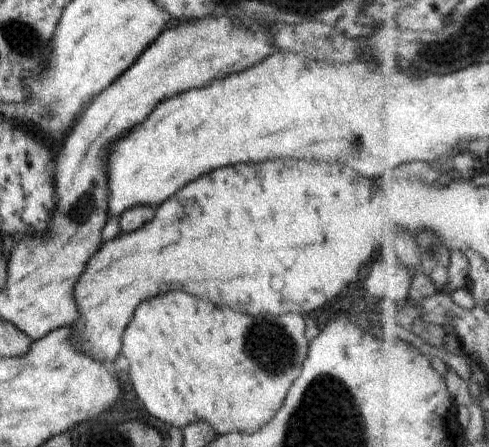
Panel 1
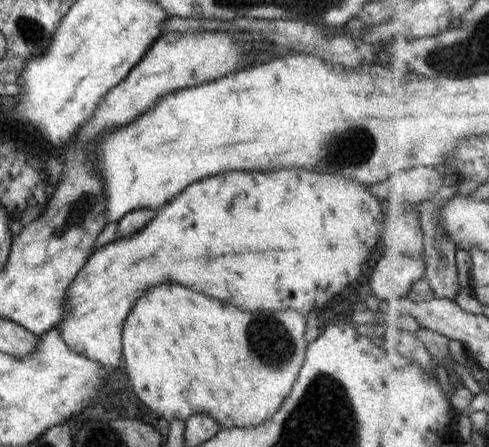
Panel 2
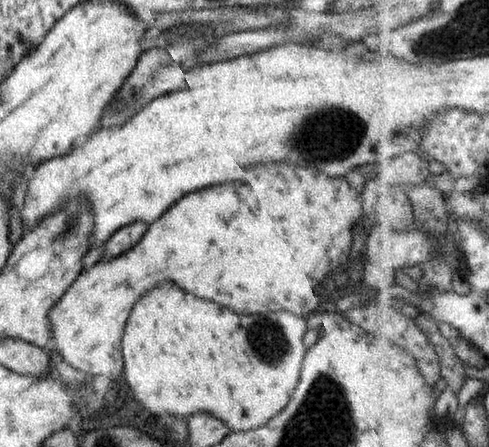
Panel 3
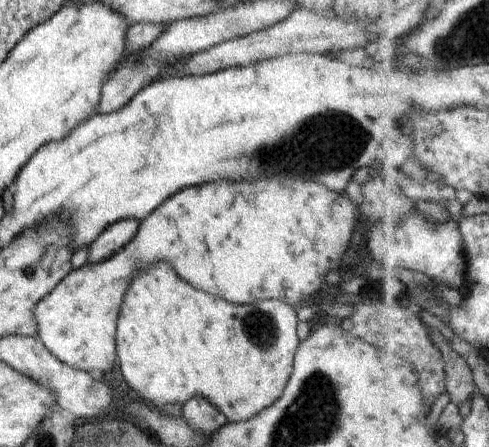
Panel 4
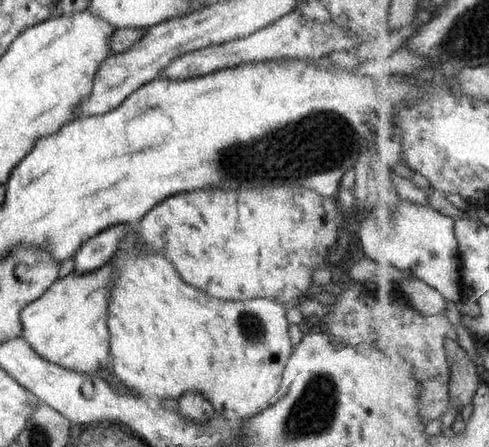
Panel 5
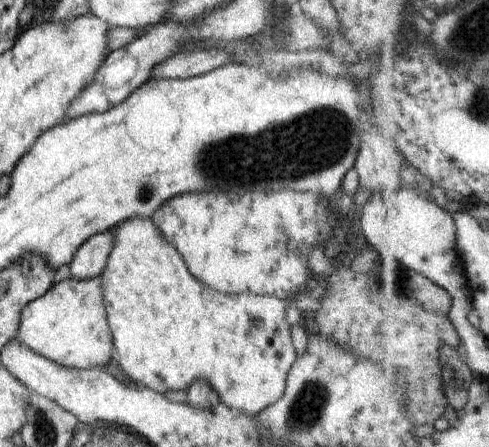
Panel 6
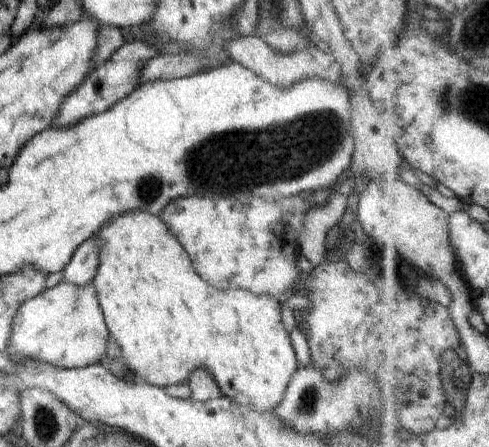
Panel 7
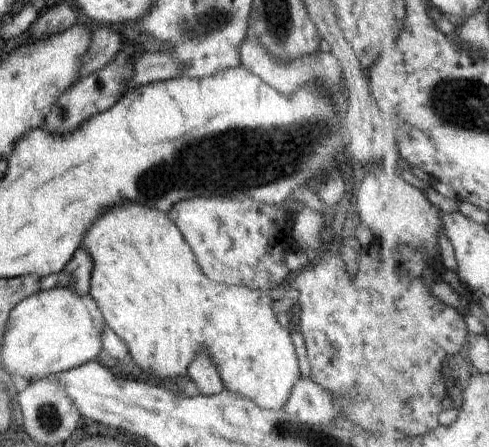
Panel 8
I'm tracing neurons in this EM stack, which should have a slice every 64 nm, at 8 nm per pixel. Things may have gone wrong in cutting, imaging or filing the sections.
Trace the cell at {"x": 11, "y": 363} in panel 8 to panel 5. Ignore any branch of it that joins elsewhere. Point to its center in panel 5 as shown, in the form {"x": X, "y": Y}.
{"x": 68, "y": 325}

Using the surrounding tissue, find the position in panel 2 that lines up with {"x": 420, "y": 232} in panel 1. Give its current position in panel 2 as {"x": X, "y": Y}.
{"x": 425, "y": 238}

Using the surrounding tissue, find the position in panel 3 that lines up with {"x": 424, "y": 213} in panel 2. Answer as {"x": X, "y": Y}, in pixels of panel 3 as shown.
{"x": 414, "y": 199}

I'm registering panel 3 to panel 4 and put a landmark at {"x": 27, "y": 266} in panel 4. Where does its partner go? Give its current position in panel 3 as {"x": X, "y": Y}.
{"x": 31, "y": 274}

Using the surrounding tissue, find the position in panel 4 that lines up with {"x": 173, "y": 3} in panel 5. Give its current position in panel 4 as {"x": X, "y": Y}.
{"x": 178, "y": 1}

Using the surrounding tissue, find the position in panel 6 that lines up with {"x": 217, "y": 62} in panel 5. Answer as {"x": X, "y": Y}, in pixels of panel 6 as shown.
{"x": 222, "y": 60}

